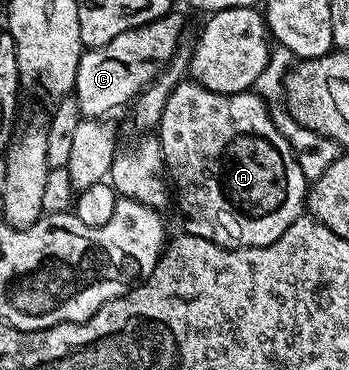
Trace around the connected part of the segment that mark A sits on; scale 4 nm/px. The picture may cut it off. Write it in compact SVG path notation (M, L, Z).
M181 81L170 93L158 124L160 148L164 154L167 178L174 188L174 203L184 214L183 230L219 247L265 247L296 219L306 207L310 180L298 165L294 149L276 127L276 119L259 95L251 90L233 95L214 93L195 81Z

